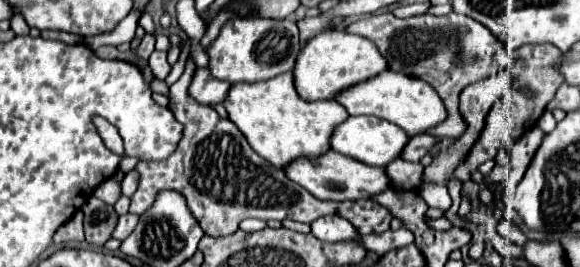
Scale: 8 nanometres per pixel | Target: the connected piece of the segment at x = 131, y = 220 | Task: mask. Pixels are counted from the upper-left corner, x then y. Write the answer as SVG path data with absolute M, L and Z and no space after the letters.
M133 213L121 215L119 223L117 223L115 231L113 231L113 237L119 239L119 241L123 241L127 235L131 235L131 231L133 231L133 227L135 227L137 221L139 221L139 215L133 215Z

